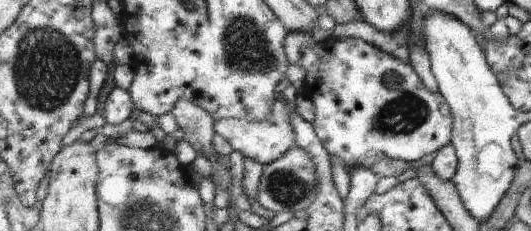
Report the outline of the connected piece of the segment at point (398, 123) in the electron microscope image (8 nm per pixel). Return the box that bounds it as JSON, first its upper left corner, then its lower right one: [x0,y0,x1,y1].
[286,32,452,170]

